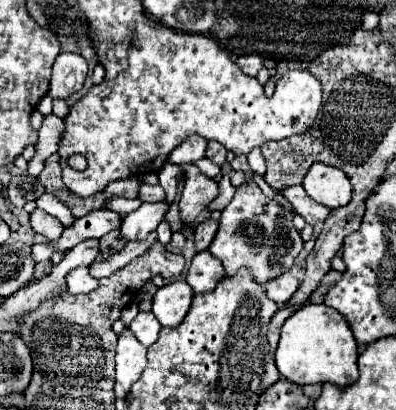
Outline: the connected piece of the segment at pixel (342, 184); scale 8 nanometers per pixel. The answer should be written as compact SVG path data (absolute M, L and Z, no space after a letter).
M313 164L303 180L307 194L327 208L335 210L351 200L351 182L345 172L325 164Z

